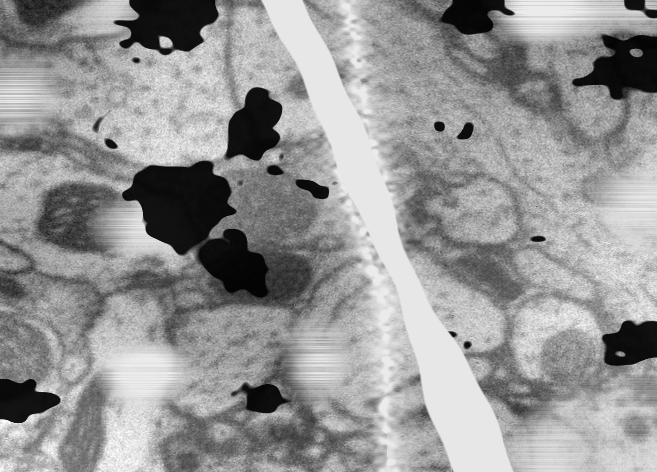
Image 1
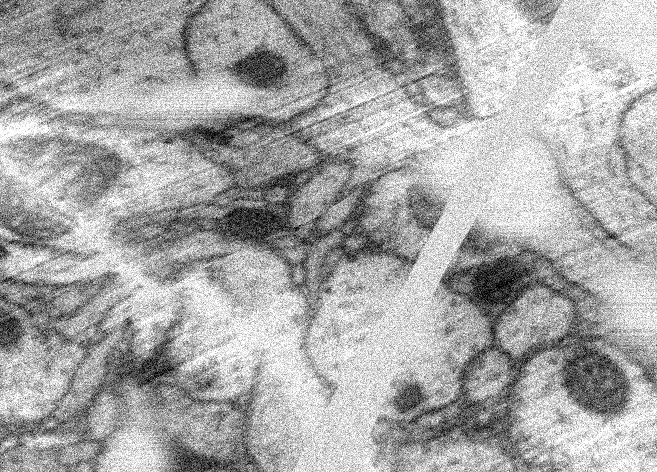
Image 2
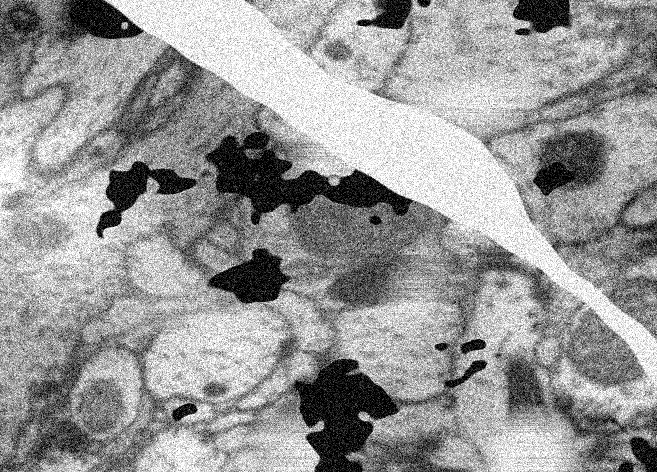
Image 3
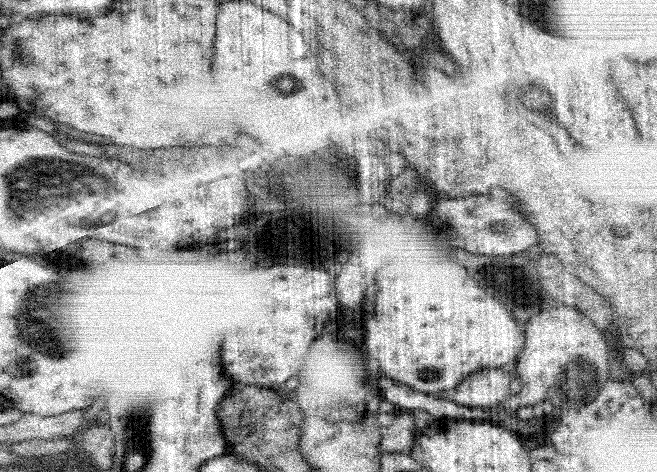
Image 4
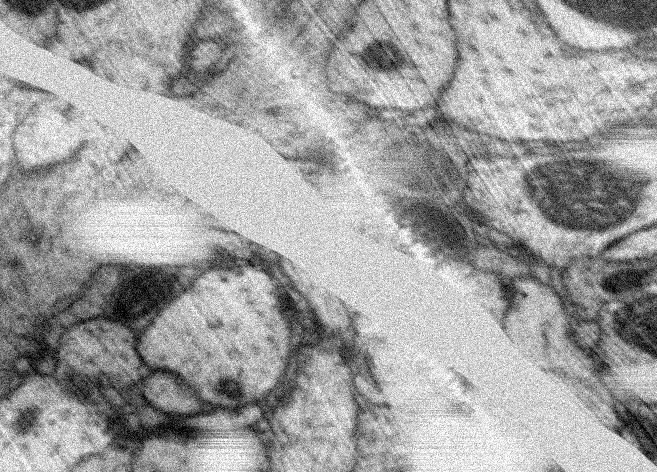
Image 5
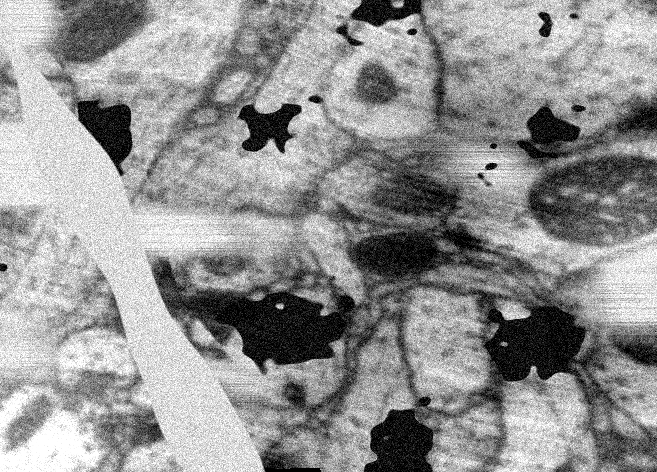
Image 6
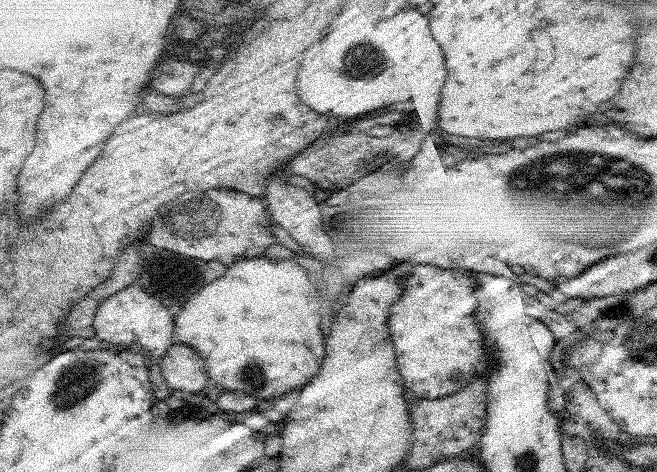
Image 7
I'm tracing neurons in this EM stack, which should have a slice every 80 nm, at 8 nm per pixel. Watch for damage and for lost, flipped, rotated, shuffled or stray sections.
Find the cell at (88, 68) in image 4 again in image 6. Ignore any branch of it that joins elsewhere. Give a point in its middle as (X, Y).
(504, 34)

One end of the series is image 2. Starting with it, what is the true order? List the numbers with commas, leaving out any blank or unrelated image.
2, 7, 6, 5, 4, 1, 3

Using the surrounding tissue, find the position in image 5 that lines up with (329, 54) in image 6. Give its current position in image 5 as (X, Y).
(327, 34)

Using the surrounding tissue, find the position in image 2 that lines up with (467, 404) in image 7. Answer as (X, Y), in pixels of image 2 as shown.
(191, 409)

